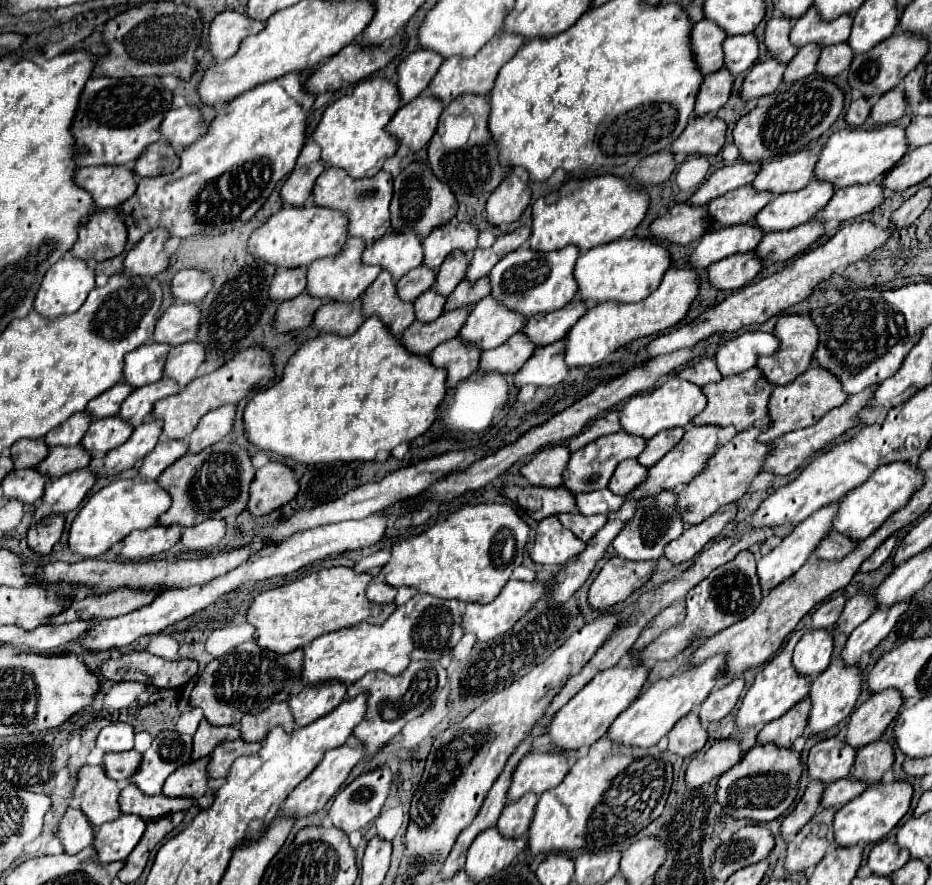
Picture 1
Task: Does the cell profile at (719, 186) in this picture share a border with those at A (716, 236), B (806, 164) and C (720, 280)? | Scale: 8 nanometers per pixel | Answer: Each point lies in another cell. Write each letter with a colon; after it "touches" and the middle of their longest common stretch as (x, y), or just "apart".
A: apart
B: touches (757, 173)
C: apart

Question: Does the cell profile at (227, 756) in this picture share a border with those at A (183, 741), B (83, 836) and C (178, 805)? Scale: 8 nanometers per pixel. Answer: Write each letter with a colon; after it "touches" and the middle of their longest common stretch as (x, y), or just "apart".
A: apart
B: apart
C: apart

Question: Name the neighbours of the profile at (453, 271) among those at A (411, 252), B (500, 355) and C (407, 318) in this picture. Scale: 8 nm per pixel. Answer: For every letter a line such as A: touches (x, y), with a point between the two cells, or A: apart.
A: apart
B: apart
C: apart

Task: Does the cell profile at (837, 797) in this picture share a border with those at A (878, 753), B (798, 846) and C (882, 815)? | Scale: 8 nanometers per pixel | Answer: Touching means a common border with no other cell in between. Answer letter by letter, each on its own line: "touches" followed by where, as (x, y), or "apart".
A: touches (859, 779)
B: touches (830, 806)
C: touches (854, 797)

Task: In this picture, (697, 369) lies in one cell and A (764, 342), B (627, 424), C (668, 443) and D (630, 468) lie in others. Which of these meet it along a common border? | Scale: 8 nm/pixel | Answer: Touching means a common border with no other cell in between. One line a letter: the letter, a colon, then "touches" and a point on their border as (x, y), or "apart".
A: touches (717, 368)
B: touches (686, 380)
C: apart
D: apart

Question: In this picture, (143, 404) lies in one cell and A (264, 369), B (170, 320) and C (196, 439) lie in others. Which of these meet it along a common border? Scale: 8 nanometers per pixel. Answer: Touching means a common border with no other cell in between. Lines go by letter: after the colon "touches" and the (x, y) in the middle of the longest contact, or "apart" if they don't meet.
A: touches (162, 399)
B: apart
C: apart

